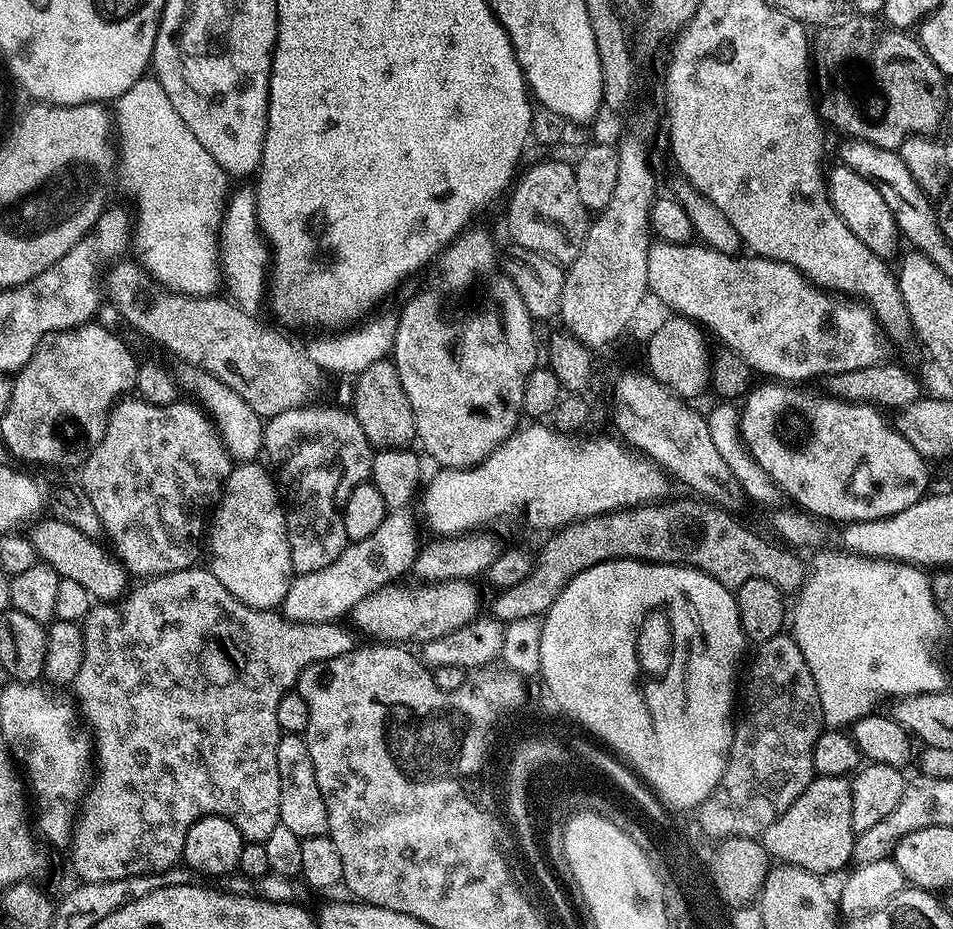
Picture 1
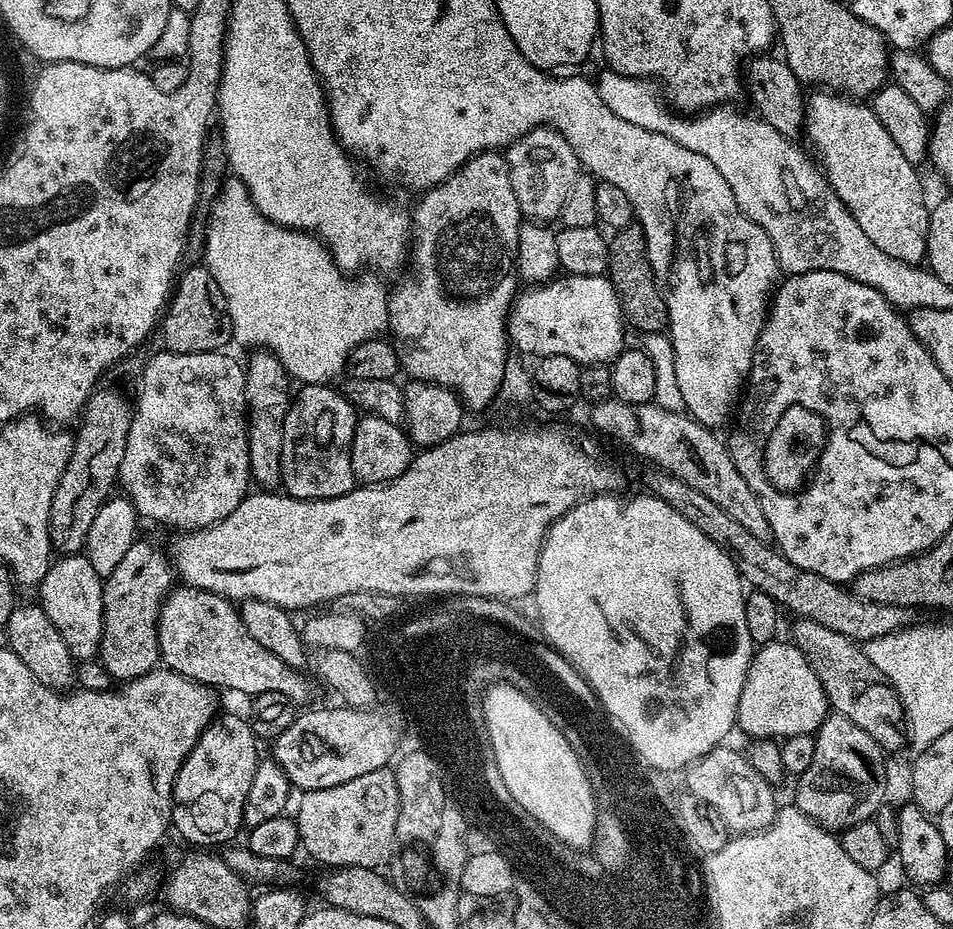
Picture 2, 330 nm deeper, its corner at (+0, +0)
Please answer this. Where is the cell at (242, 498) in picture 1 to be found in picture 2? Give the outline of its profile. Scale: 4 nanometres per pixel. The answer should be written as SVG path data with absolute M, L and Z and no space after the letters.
M256 350L248 364L243 365L246 378L246 402L248 403L248 445L250 446L250 470L252 484L264 490L281 487L280 463L282 462L283 422L290 403L288 384L290 377L282 362L273 352Z

